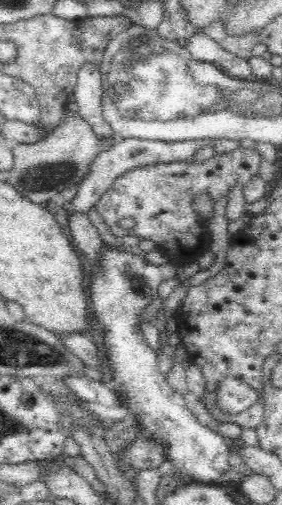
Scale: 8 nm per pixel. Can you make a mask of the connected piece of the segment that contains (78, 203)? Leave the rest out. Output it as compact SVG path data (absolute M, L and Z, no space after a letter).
M122 138L115 145L112 145L109 150L103 151L95 157L93 163L91 163L89 173L81 183L78 183L76 196L70 202L66 202L63 209L67 211L68 215L73 212L87 214L90 207L99 201L99 198L109 189L110 185L113 185L113 181L126 171L151 164L185 162L187 159L191 159L193 155L200 154L197 149L207 148L211 152L213 140L213 138L209 138L165 142L139 138Z

